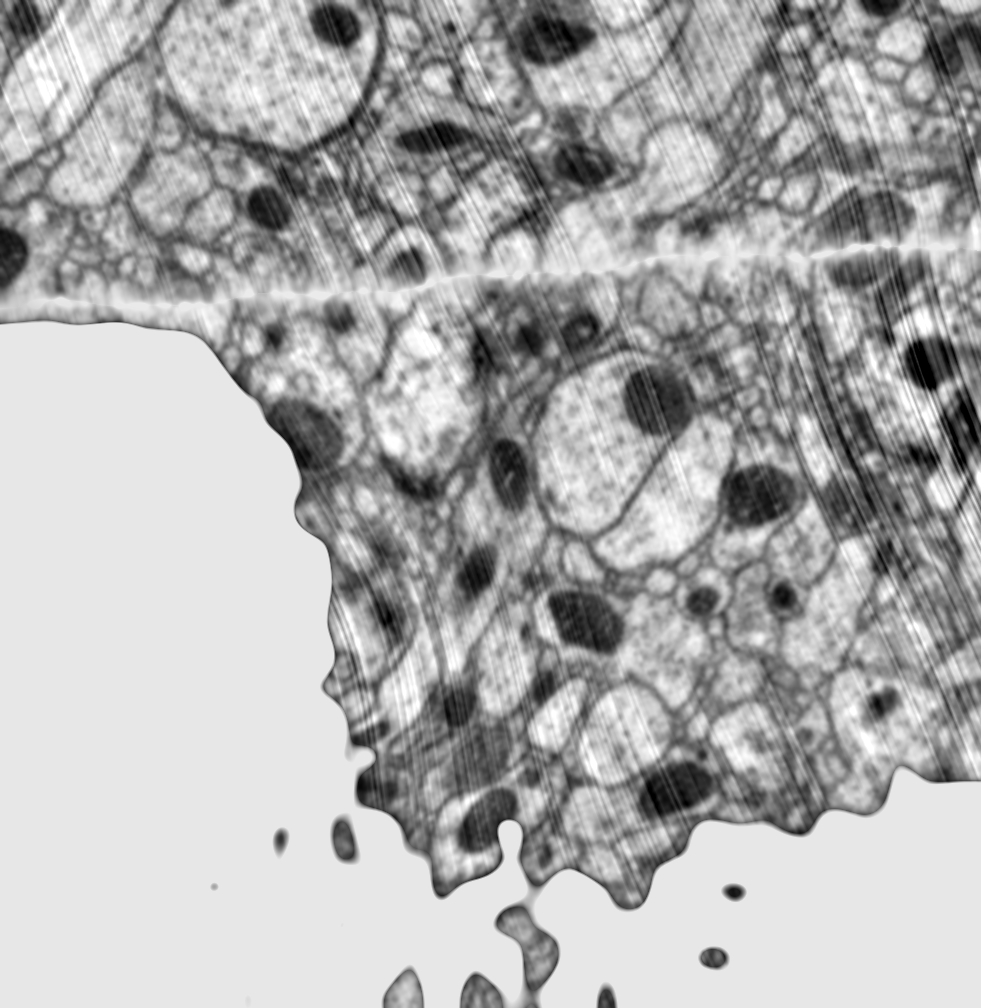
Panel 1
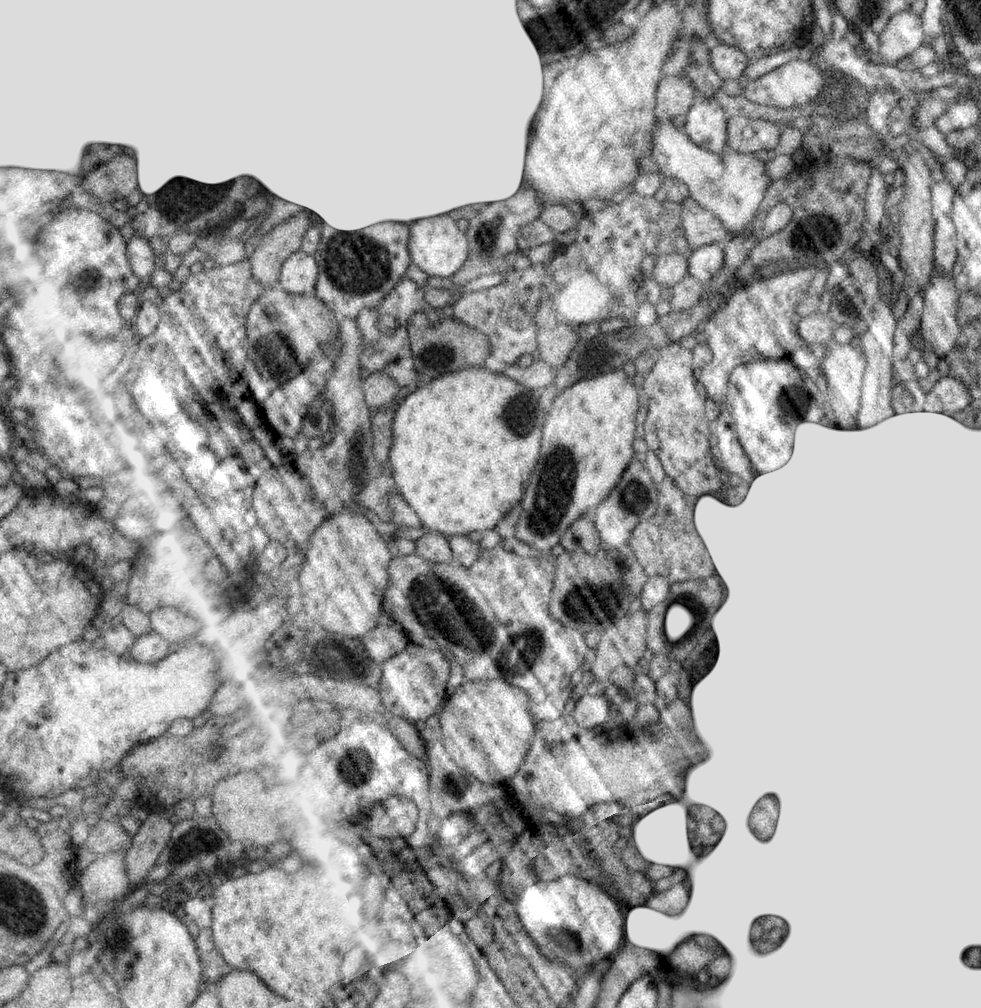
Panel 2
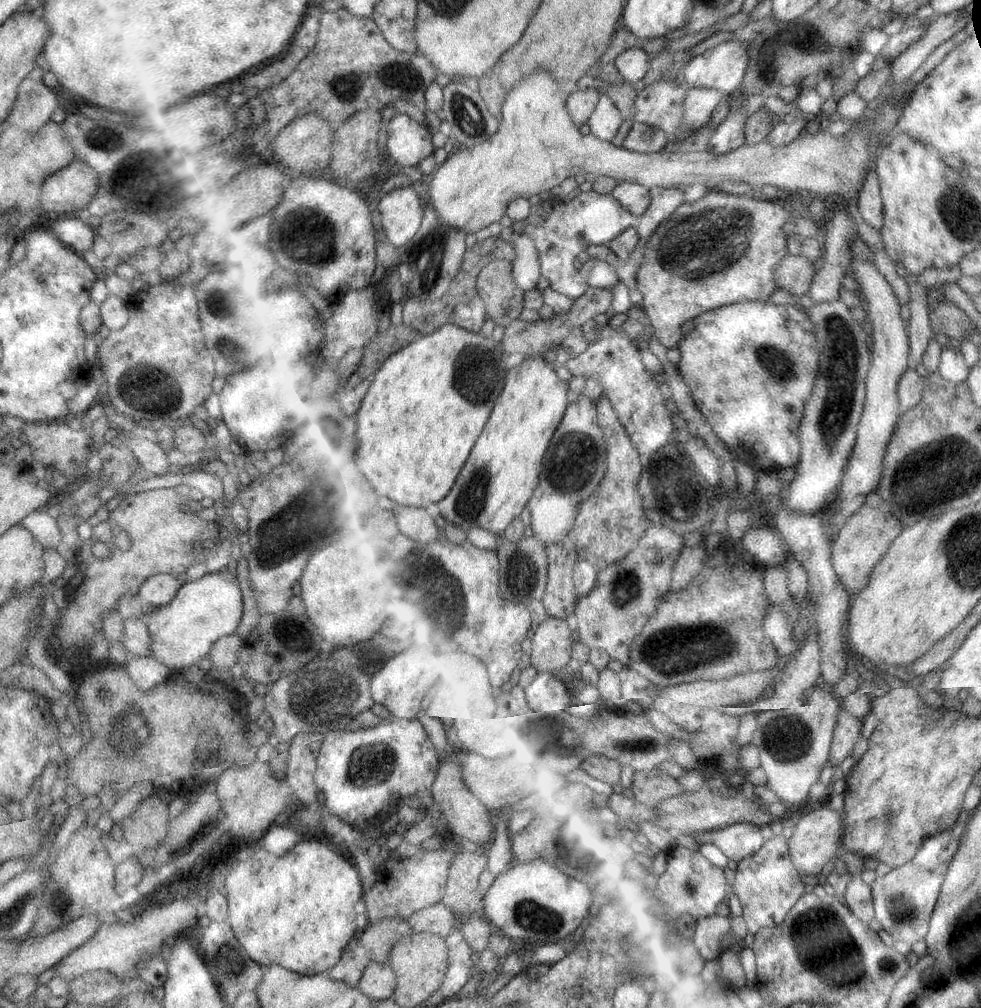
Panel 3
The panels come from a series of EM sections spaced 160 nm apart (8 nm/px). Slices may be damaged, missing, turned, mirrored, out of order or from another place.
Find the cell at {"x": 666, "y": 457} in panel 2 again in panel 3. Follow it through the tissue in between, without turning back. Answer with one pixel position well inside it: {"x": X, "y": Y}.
{"x": 612, "y": 360}

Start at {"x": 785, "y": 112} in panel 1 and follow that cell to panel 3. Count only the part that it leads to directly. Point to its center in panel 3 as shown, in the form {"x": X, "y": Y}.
{"x": 603, "y": 124}

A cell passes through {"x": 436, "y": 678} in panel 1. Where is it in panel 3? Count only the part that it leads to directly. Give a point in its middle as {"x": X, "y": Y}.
{"x": 208, "y": 608}

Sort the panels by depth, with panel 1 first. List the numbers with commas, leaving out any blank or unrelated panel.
1, 3, 2

